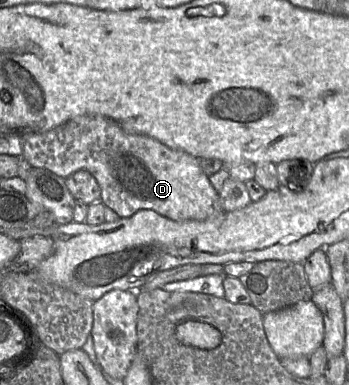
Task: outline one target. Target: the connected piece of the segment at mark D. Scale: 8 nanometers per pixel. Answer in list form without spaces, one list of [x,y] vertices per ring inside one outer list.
[[[100,115],[73,118],[42,133],[22,135],[23,155],[32,167],[45,168],[67,178],[78,170],[87,170],[97,180],[101,202],[114,210],[120,218],[130,217],[142,209],[150,209],[174,221],[212,218],[222,210],[218,192],[200,167],[198,158],[180,150],[169,148],[147,135],[125,132],[119,124]]]

